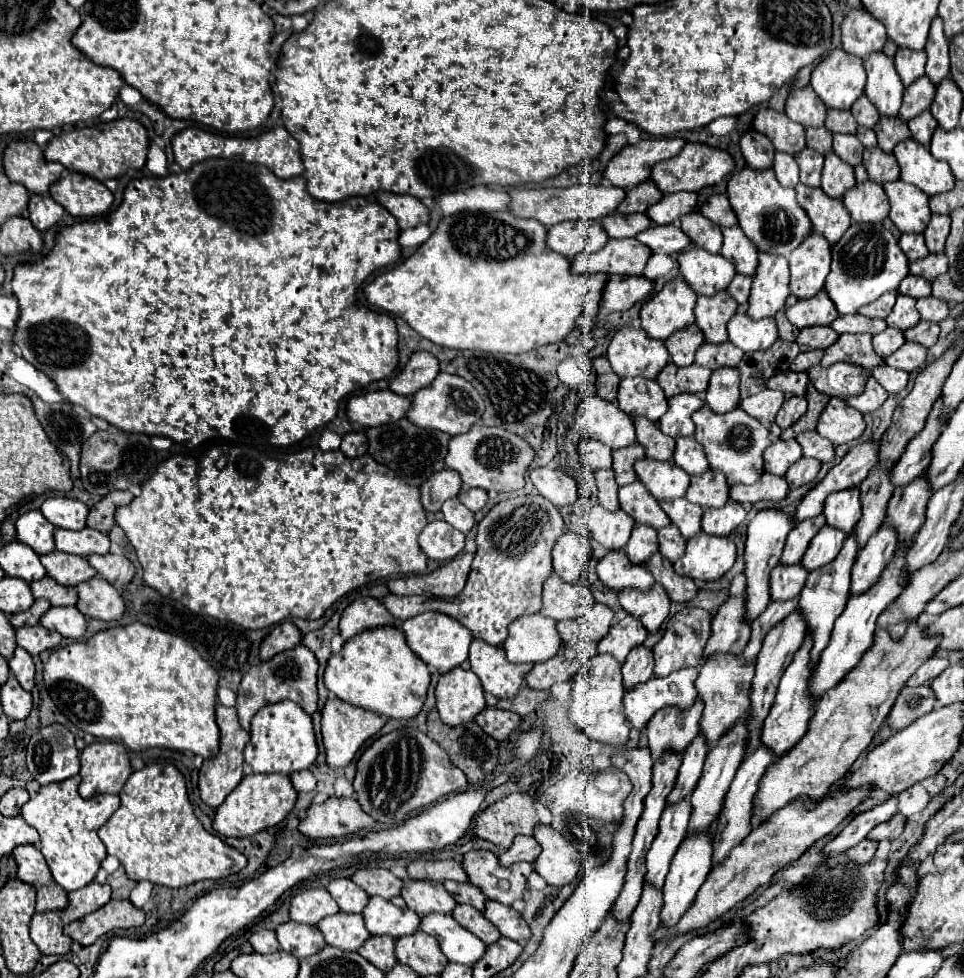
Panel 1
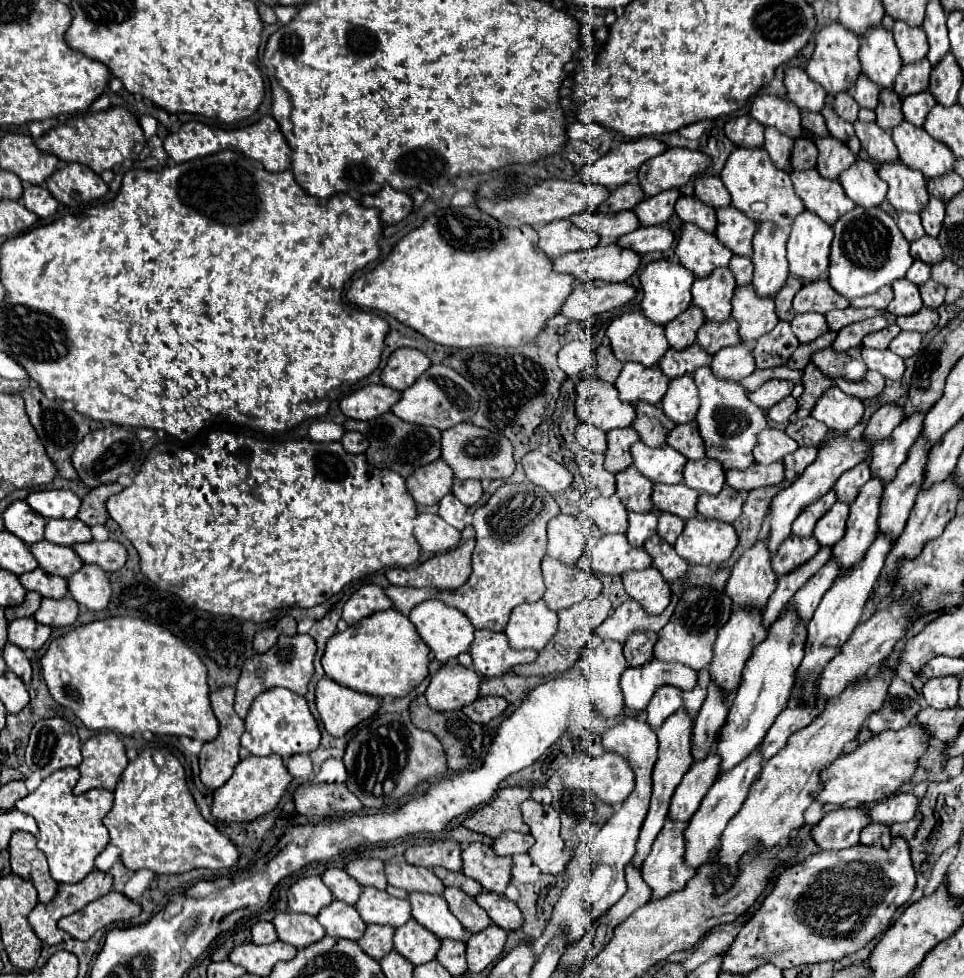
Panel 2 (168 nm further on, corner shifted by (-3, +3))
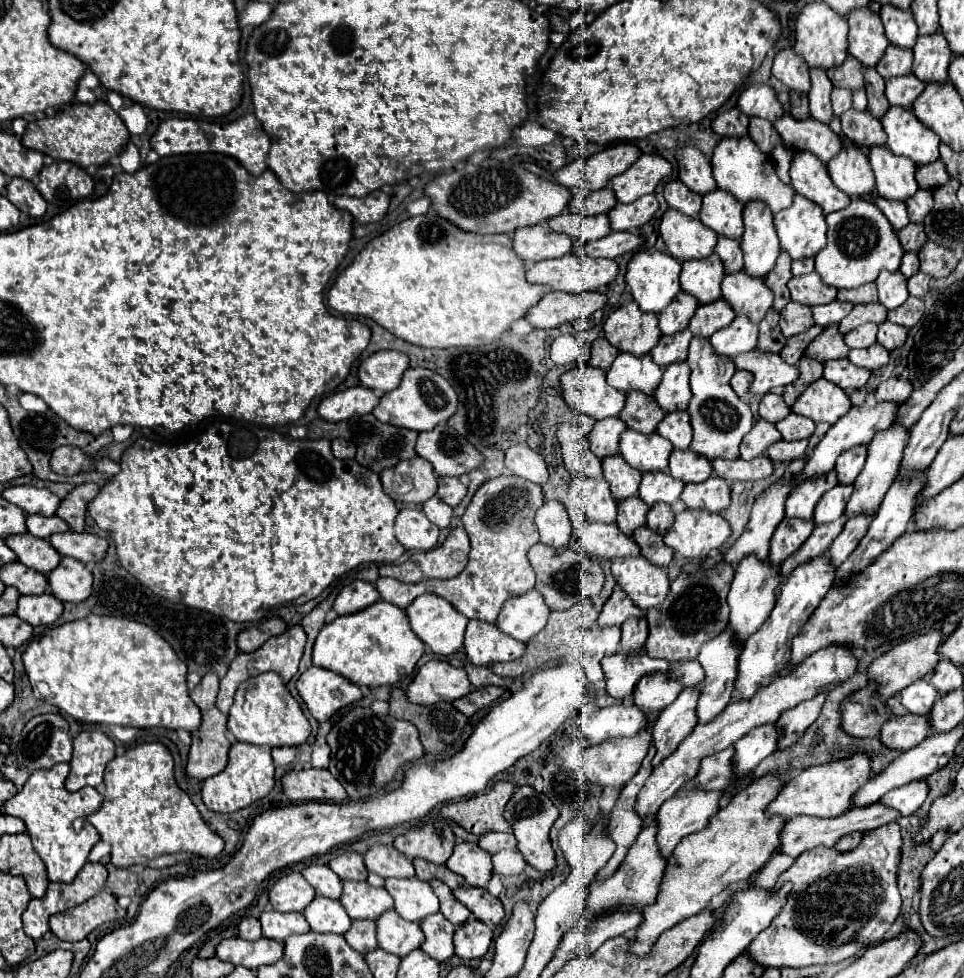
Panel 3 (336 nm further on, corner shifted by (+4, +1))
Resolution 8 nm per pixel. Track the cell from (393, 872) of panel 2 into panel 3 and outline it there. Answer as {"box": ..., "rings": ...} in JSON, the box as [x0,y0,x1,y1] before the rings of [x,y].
{"box":[363,844,415,878],"rings":[[[373,844],[363,854],[363,862],[369,872],[375,872],[383,878],[391,878],[391,876],[393,878],[411,878],[411,876],[415,876],[413,864],[401,852],[397,852],[393,846]]]}

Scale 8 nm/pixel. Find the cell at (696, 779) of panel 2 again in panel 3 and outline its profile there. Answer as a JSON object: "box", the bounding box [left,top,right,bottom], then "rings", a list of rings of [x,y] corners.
{"box":[683,746,733,790],"rings":[[[733,746],[717,752],[701,762],[699,774],[689,780],[683,788],[701,788],[701,790],[721,790],[725,788],[725,780],[733,776]]]}

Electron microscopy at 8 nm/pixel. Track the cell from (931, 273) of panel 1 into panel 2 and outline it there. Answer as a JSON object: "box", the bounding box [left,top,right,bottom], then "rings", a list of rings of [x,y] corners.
{"box":[910,236,944,266],"rings":[[[924,236],[924,238],[920,238],[920,240],[914,240],[914,242],[910,244],[910,254],[912,254],[914,260],[926,262],[926,264],[930,264],[930,266],[944,258],[938,240],[932,238],[932,236]]]}

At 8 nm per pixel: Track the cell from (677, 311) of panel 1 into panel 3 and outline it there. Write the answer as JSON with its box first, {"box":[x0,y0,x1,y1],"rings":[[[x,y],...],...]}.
{"box":[625,248,681,314],"rings":[[[641,248],[627,262],[625,282],[629,284],[631,294],[643,312],[659,314],[663,308],[667,308],[671,304],[671,300],[677,296],[677,292],[681,292],[679,272],[681,272],[681,262],[675,260],[673,256],[669,256],[669,252],[663,252],[657,248]]]}

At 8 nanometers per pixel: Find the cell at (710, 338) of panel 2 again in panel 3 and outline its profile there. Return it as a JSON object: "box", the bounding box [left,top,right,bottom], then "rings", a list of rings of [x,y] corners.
{"box":[689,298,735,338],"rings":[[[721,298],[717,300],[717,304],[701,304],[689,322],[689,330],[693,334],[709,338],[713,332],[731,324],[733,318],[735,318],[733,308],[729,308],[729,302]]]}

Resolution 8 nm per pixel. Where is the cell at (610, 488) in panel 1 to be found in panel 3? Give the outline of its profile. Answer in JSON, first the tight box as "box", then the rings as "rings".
{"box":[557,422,603,478],"rings":[[[563,422],[557,428],[557,440],[561,444],[563,464],[569,474],[585,474],[597,478],[603,474],[601,460],[591,452],[589,440],[571,422]]]}

